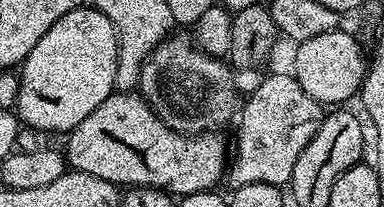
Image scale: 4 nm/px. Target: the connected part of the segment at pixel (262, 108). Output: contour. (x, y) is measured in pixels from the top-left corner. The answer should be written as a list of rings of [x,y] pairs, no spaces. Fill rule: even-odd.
[[[292,73],[273,74],[263,79],[254,88],[253,95],[246,102],[244,99],[239,110],[237,147],[234,150],[232,147],[231,161],[227,166],[230,187],[247,184],[288,187],[295,172],[295,160],[299,160],[299,152],[303,152],[303,148],[307,148],[315,136],[322,117],[322,103],[307,96]]]

